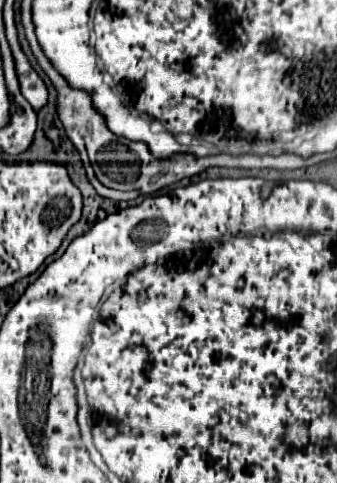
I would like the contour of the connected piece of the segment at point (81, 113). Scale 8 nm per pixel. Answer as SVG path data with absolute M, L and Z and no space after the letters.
M28 22L28 26L24 26L24 32L26 32L26 40L32 48L32 54L36 56L40 68L46 72L46 76L52 80L52 84L58 92L56 112L58 112L58 118L60 118L68 138L84 140L84 134L92 132L92 126L104 126L104 118L100 118L100 114L96 114L96 110L92 110L92 102L90 102L88 94L84 94L82 90L72 90L68 86L68 82L64 82L64 78L60 78L60 74L56 74L56 70L52 68L48 58L44 58L44 52L40 52L32 22Z

